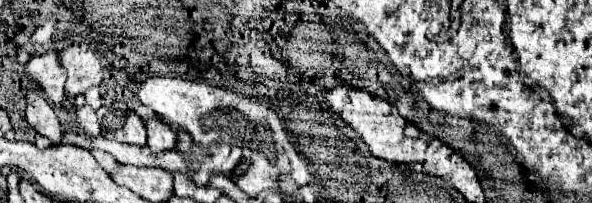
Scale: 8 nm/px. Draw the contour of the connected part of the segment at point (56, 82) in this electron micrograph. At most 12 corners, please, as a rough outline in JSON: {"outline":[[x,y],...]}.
{"outline":[[56,52],[32,56],[26,78],[40,84],[52,104],[64,100],[66,74]]}

